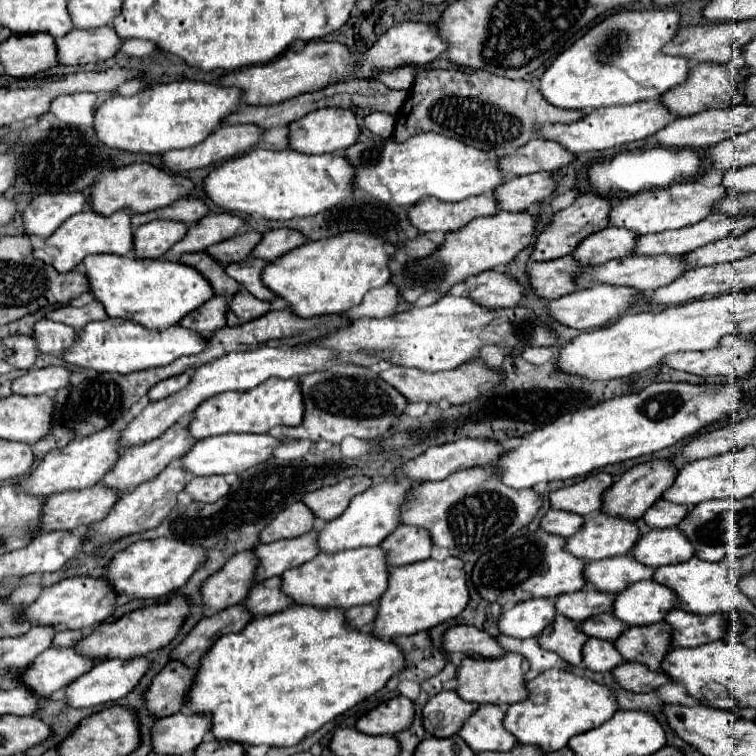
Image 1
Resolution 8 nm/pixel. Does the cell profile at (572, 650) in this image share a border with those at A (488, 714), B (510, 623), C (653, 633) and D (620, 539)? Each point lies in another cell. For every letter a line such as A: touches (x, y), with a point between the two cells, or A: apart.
A: apart
B: touches (547, 626)
C: apart
D: apart

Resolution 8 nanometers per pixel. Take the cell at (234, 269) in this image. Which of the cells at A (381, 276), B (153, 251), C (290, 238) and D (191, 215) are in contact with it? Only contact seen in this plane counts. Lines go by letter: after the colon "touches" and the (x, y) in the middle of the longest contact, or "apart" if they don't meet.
A: touches (264, 284)
B: apart
C: touches (259, 257)
D: apart

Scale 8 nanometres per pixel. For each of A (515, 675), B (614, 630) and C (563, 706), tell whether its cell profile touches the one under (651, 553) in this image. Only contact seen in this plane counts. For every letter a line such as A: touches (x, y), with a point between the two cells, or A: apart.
A: apart
B: apart
C: apart

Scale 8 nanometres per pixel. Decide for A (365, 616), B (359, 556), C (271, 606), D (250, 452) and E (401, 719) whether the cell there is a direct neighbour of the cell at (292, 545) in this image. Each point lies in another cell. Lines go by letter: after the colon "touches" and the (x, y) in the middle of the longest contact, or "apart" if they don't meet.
A: apart
B: touches (300, 564)
C: touches (268, 578)
D: apart
E: apart

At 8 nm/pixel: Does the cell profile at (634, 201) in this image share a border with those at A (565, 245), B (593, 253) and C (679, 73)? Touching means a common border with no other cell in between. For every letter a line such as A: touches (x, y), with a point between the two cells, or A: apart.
A: touches (608, 216)
B: touches (625, 228)
C: apart

